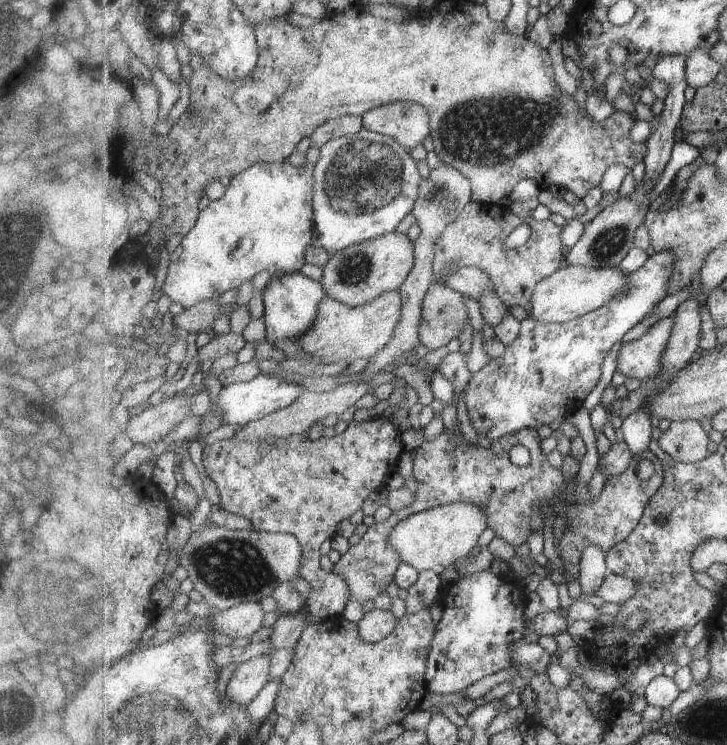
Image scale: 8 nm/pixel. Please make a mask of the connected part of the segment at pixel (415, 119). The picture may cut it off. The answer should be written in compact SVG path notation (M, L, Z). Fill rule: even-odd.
M409 101L374 108L362 118L365 130L389 135L409 151L423 144L432 130L429 110Z

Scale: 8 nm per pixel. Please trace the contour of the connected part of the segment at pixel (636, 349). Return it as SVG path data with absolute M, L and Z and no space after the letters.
M673 316L659 319L643 338L624 344L617 354L618 372L642 382L654 378L663 368L665 350L668 349L673 327Z

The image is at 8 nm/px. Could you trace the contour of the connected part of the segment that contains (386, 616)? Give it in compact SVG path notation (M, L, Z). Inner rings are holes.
M373 607L358 622L361 640L368 643L381 642L397 628L399 621L393 612Z

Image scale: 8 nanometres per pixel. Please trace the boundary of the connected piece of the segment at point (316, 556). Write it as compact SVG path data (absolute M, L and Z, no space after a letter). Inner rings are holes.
M375 416L368 421L351 421L347 428L334 437L321 437L311 441L307 436L295 435L289 438L272 437L262 440L234 440L214 442L203 447L202 462L207 474L216 484L219 492L219 506L247 518L255 531L268 533L289 533L299 540L303 547L303 564L299 570L302 578L311 586L305 598L304 610L312 621L327 620L342 616L349 600L349 584L321 568L321 544L336 536L339 522L362 510L369 496L385 485L387 476L394 472L399 456L405 451L401 432L391 418Z

